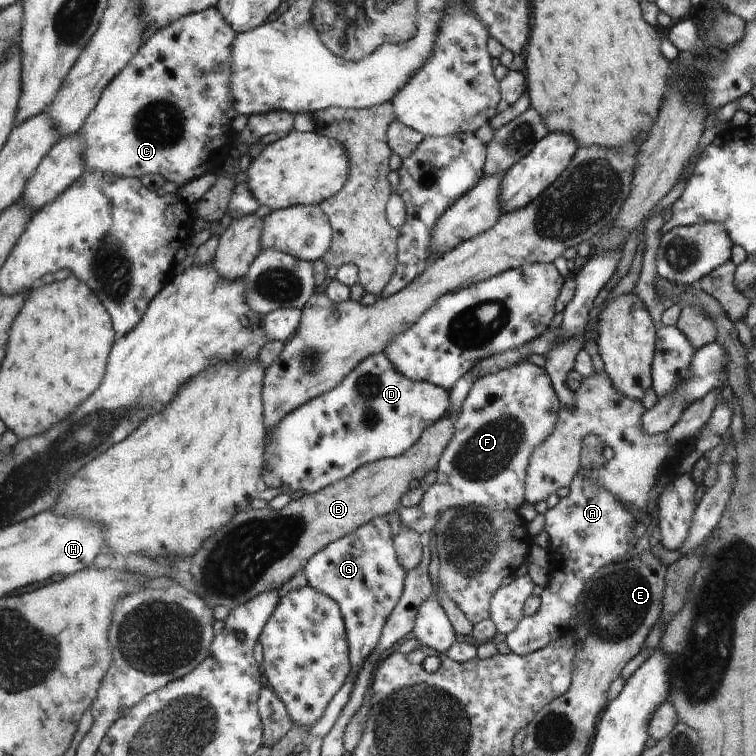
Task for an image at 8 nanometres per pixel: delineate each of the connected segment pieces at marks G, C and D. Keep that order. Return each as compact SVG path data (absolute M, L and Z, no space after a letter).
M386 515L372 519L352 534L343 536L318 551L306 564L305 574L308 585L340 605L348 632L351 672L356 673L357 679L366 658L380 642L389 616L396 610L401 595L404 594L408 574L400 563L395 546L392 546Z
M210 7L204 11L194 11L193 14L186 15L182 19L178 19L174 23L170 23L168 27L160 27L156 33L146 40L142 47L142 52L138 52L138 56L134 55L134 64L130 64L130 68L126 68L126 72L122 72L122 76L118 76L118 80L114 80L114 84L110 84L105 90L100 103L94 110L93 114L87 120L86 126L83 128L89 149L87 152L87 163L89 171L102 169L105 173L121 176L142 178L144 174L162 174L164 178L174 184L182 184L204 176L206 172L216 175L224 172L222 166L229 164L229 159L234 158L232 152L232 144L236 144L236 131L232 129L232 120L234 120L233 108L233 42L237 39L238 32L233 29L226 21L225 17L218 10L218 7Z
M383 352L377 355L370 355L368 359L364 359L358 366L350 372L350 374L342 379L342 382L334 387L332 390L317 396L316 399L310 399L304 406L297 408L294 412L288 414L279 422L278 426L274 427L269 432L270 440L266 444L266 468L265 468L265 483L267 488L288 488L290 494L295 492L304 492L305 495L311 495L321 491L324 487L330 486L339 480L345 479L348 475L352 475L358 467L364 466L366 463L373 463L374 461L385 459L386 457L397 457L404 455L409 448L420 440L422 434L434 423L440 421L450 409L449 392L445 388L434 386L429 382L418 382L410 380L401 372L398 372L396 365Z

